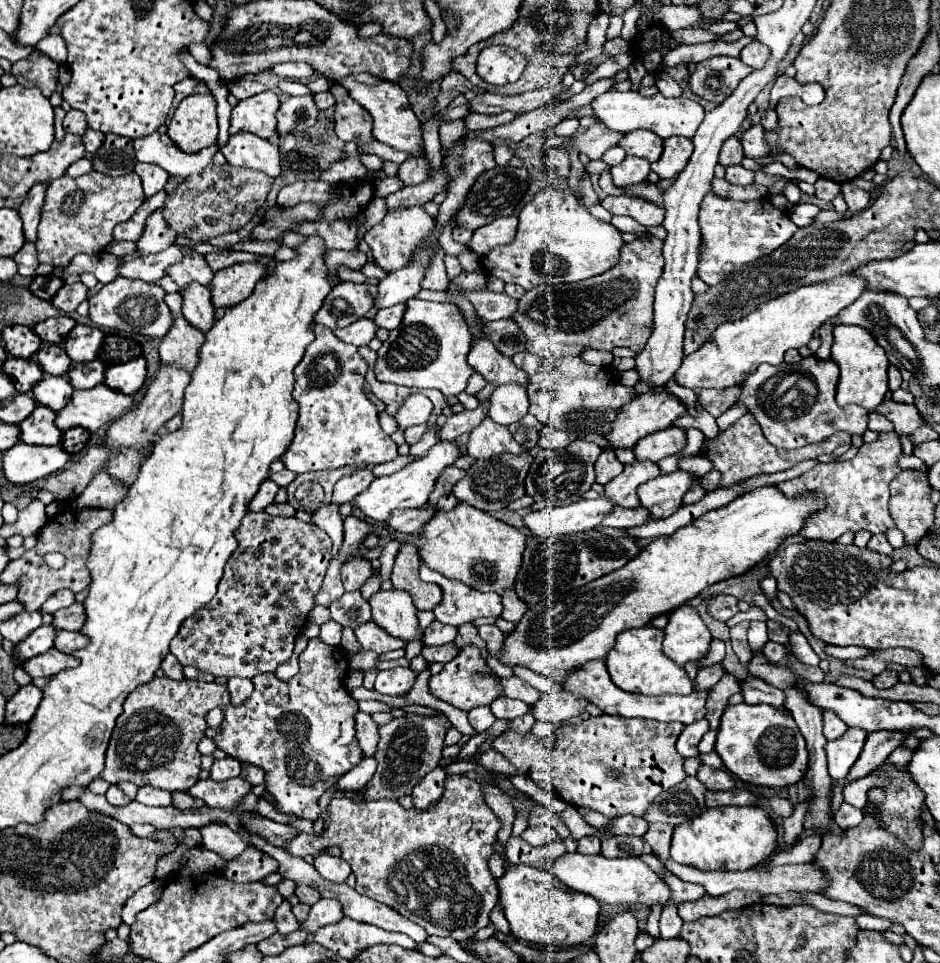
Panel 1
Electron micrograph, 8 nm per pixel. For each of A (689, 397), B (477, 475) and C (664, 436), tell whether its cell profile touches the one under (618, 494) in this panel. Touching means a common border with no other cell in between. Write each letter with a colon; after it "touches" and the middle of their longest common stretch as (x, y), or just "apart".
A: apart
B: apart
C: touches (646, 461)

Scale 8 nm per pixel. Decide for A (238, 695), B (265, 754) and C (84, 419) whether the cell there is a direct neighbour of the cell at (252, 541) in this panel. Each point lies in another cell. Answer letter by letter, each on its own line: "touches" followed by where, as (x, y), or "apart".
A: touches (239, 677)
B: touches (262, 673)
C: apart

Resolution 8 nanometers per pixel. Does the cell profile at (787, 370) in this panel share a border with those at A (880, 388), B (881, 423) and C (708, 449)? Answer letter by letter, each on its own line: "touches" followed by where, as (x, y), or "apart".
A: touches (835, 390)
B: touches (868, 420)
C: touches (793, 448)

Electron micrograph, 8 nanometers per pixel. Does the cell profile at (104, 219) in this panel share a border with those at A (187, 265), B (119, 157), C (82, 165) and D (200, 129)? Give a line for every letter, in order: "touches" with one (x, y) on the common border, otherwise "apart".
A: apart
B: touches (111, 175)
C: touches (78, 175)
D: apart

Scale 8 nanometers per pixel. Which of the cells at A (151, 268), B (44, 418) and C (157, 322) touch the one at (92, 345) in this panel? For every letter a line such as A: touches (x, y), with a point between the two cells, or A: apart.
A: apart
B: apart
C: touches (99, 328)

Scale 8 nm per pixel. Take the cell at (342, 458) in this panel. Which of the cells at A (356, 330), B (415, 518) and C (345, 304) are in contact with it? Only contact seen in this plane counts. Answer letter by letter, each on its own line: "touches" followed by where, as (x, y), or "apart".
A: touches (341, 340)
B: apart
C: touches (324, 326)

